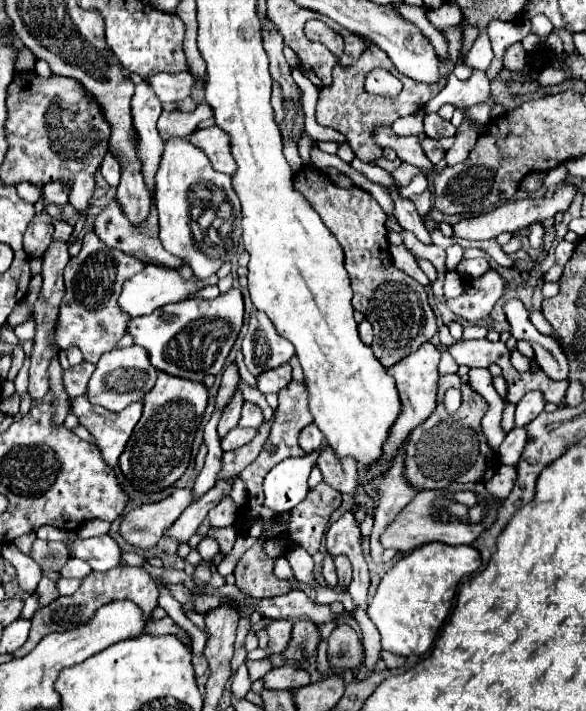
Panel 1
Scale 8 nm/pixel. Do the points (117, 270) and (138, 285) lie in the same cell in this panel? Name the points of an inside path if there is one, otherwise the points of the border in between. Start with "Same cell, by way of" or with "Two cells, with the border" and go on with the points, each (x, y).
Two cells, with the border (131, 318), (120, 307), (118, 297), (120, 297), (124, 283), (140, 273), (140, 271), (143, 271), (145, 264)

